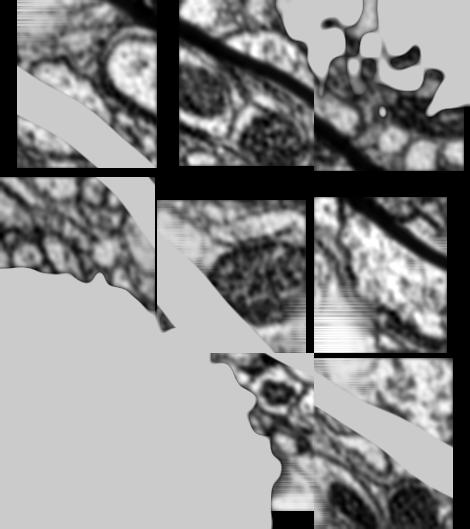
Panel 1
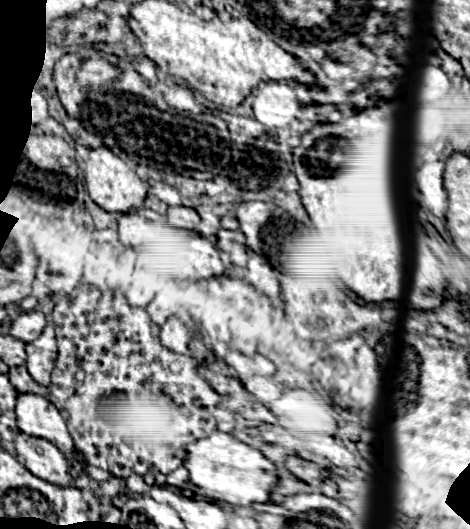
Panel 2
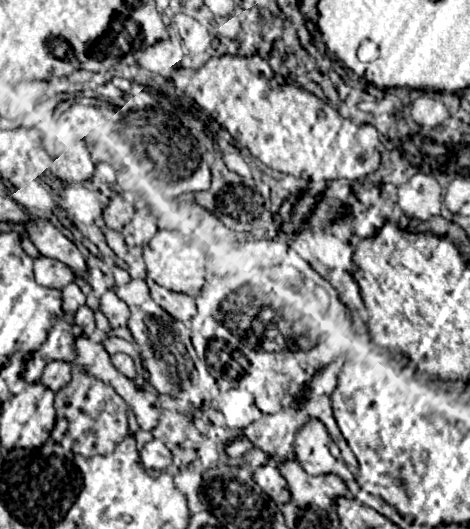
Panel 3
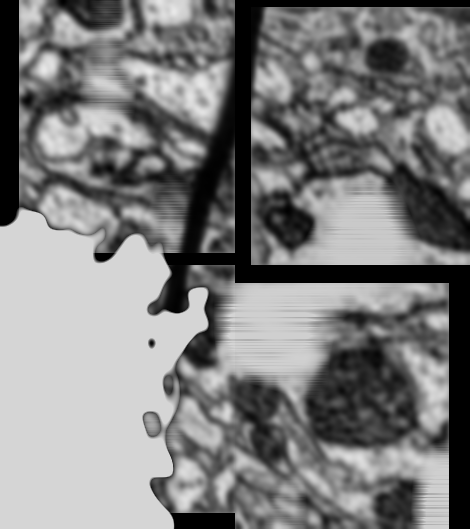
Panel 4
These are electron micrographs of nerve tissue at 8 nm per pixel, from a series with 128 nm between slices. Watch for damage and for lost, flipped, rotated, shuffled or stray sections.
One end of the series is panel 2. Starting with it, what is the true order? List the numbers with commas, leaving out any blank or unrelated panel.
2, 4, 1, 3

